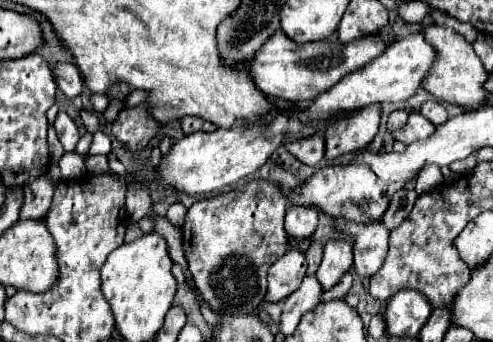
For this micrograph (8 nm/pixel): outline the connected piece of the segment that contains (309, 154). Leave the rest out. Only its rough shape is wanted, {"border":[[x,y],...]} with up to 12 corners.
{"border":[[324,136],[286,142],[286,150],[308,166],[324,158]]}

